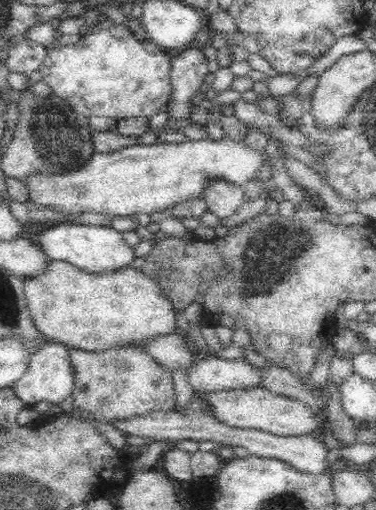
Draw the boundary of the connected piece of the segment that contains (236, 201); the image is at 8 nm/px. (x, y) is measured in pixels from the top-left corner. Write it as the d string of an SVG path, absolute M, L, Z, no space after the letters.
M224 181L209 183L209 189L205 191L203 198L205 199L207 210L220 219L235 215L245 203L244 188Z

